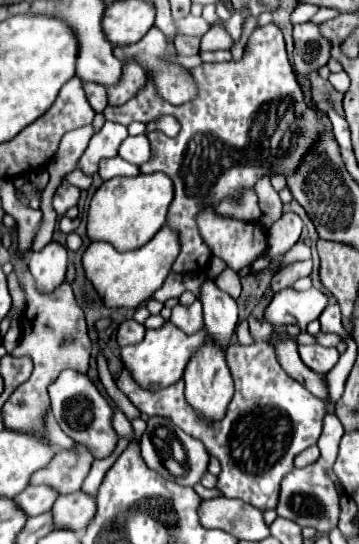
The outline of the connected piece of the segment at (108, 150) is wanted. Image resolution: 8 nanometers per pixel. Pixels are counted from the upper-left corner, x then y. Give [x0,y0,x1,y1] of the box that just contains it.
[78,122,128,174]

